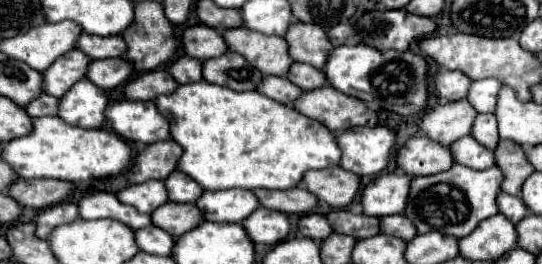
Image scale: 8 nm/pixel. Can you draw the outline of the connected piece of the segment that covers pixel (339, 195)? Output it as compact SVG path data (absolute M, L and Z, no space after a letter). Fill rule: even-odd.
M340 165L326 167L320 171L308 171L304 175L304 185L320 201L326 201L330 207L348 207L356 193L360 191L360 177L348 173Z

